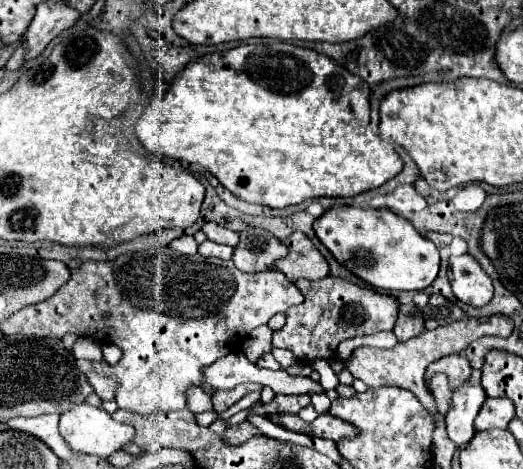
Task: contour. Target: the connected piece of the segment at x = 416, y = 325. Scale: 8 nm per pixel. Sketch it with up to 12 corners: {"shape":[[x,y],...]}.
{"shape":[[402,304],[394,334],[398,342],[424,332],[424,314]]}

